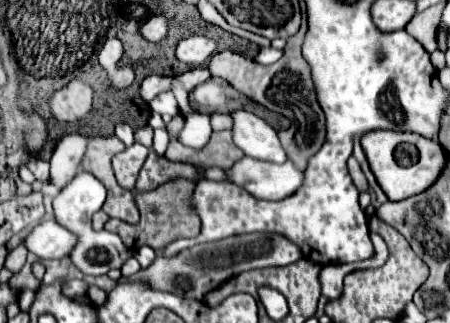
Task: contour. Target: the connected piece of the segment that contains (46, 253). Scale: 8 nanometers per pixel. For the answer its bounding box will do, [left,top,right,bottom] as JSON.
[24,220,72,260]

